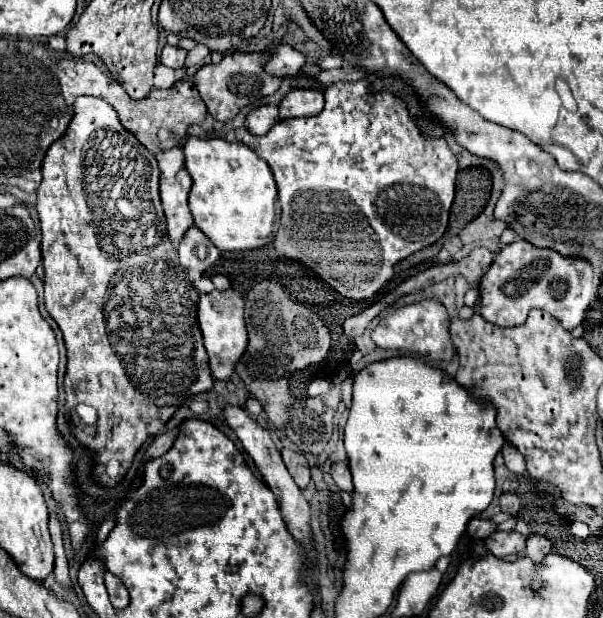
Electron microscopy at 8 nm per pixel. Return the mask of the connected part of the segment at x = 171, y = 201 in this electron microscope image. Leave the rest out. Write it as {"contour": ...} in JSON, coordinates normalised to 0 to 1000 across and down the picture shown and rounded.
{"contour":[[[300,273],[284,293],[277,286],[264,290],[264,316],[277,358],[277,383],[290,396],[300,390],[307,374],[320,364],[320,351],[310,335],[313,306],[317,306],[317,286],[307,273]]]}

